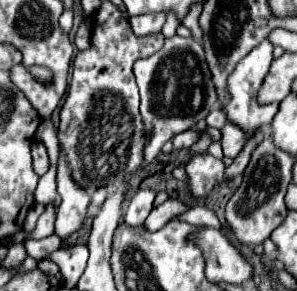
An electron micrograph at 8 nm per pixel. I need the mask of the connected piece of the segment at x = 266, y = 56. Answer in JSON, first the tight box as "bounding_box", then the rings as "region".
{"bounding_box":[224,39,278,137],"region":[[[264,39],[258,47],[254,47],[240,63],[238,67],[234,69],[234,73],[230,75],[228,79],[228,91],[230,91],[230,103],[224,107],[226,111],[226,117],[236,123],[238,127],[242,127],[242,131],[246,131],[246,135],[250,137],[254,131],[258,131],[260,127],[268,127],[270,121],[274,119],[276,111],[278,111],[278,103],[272,103],[272,105],[264,105],[260,107],[256,103],[256,93],[258,93],[258,87],[262,85],[262,79],[266,77],[266,71],[270,69],[270,63],[272,63],[272,43],[268,39]]]}

